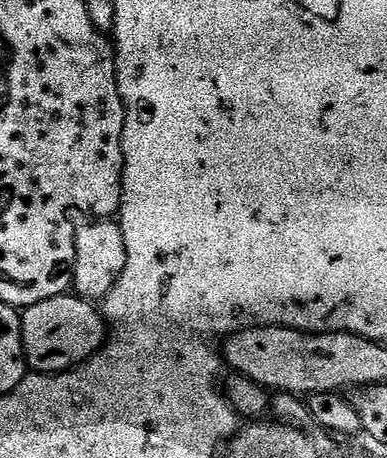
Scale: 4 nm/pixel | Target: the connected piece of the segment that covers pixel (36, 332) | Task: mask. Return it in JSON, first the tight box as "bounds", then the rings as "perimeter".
{"bounds":[21,294,108,373],"perimeter":[[[67,294],[36,302],[21,313],[22,339],[50,340],[51,373],[69,372],[70,369],[86,363],[98,353],[108,336],[108,325],[99,309],[89,300],[77,294]]]}

